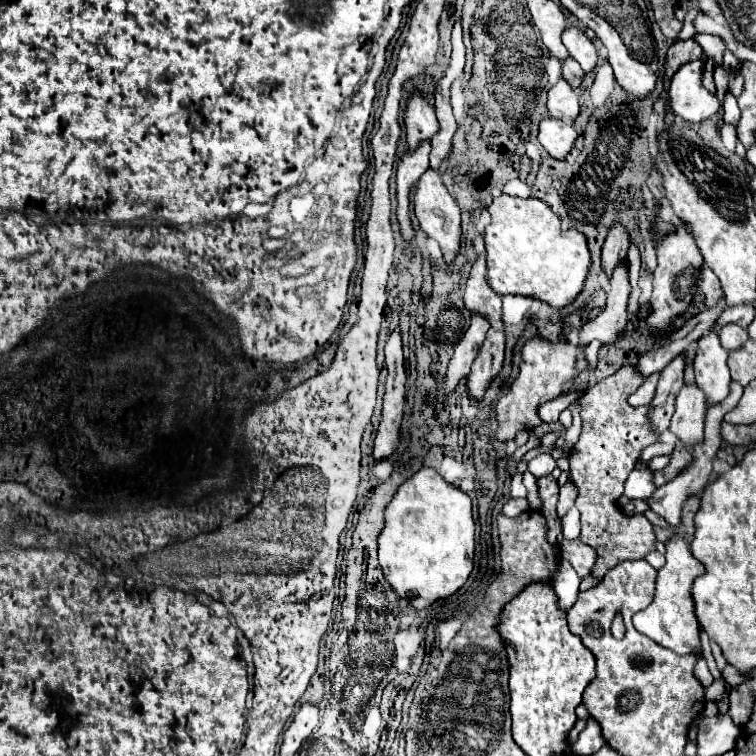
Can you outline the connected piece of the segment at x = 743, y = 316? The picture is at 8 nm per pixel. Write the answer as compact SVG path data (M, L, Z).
M749 302L737 304L737 306L727 306L723 310L719 322L717 322L717 328L725 326L725 322L733 322L733 324L739 324L739 326L747 328L753 322L753 318L755 318L755 310L753 310L753 306Z

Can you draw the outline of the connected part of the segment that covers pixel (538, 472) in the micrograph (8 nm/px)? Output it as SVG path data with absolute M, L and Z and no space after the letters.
M547 452L537 454L535 458L531 458L531 460L527 462L527 470L529 470L535 478L547 476L547 474L551 474L551 472L555 470L555 460L553 460L551 454L547 454Z

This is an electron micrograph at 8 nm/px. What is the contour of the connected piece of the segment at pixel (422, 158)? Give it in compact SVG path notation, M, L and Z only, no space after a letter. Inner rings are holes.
M429 140L421 142L413 152L405 150L405 154L399 158L397 164L397 220L401 224L401 234L405 240L413 240L413 226L409 220L409 190L417 182L419 174L423 174L429 168L429 152L431 144Z

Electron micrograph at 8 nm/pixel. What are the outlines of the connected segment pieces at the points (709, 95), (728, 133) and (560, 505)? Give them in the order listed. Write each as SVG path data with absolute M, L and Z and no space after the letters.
M701 60L687 62L671 78L671 88L667 92L671 112L689 124L703 122L715 116L721 108L719 96L703 86L701 76L703 76Z
M723 126L723 132L721 132L721 140L723 140L723 146L733 152L735 150L735 140L737 140L737 132L733 126Z
M567 482L565 486L561 486L559 502L557 502L557 514L559 514L559 518L563 518L567 514L567 510L575 504L575 498L577 498L577 488L571 482Z

